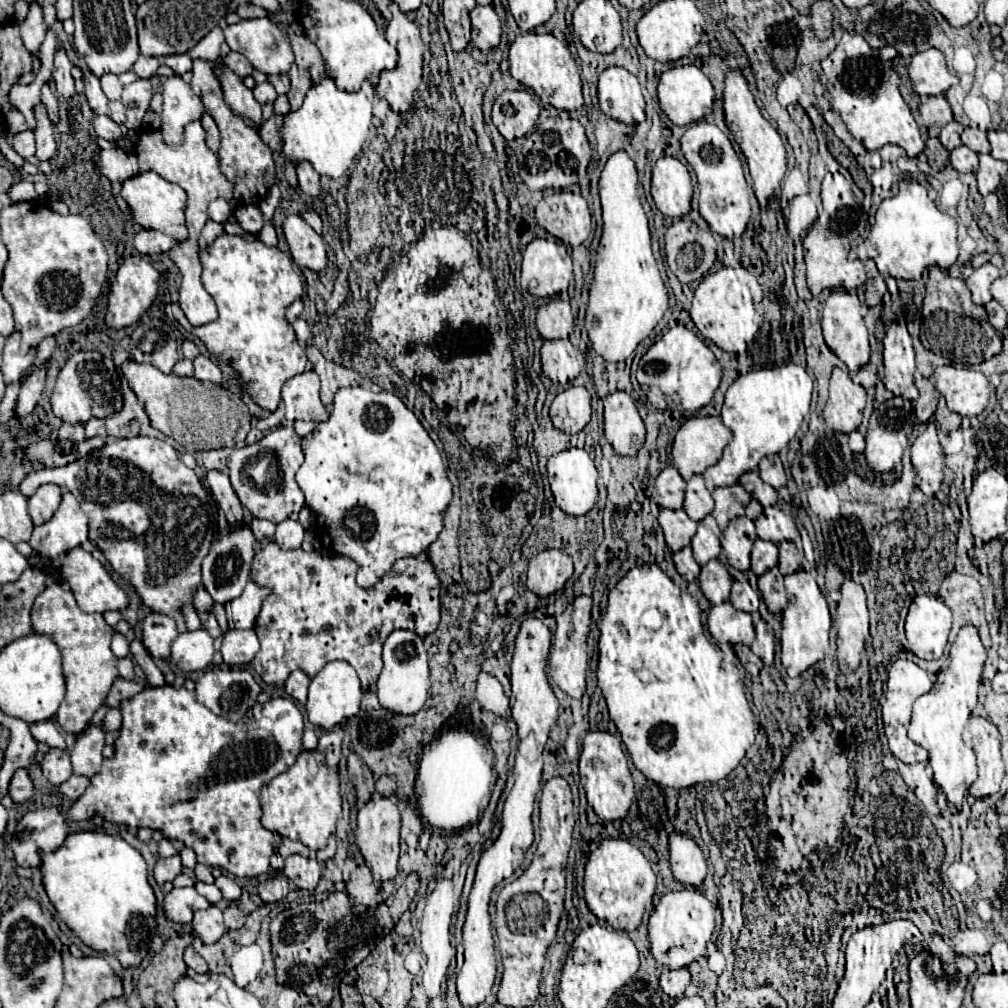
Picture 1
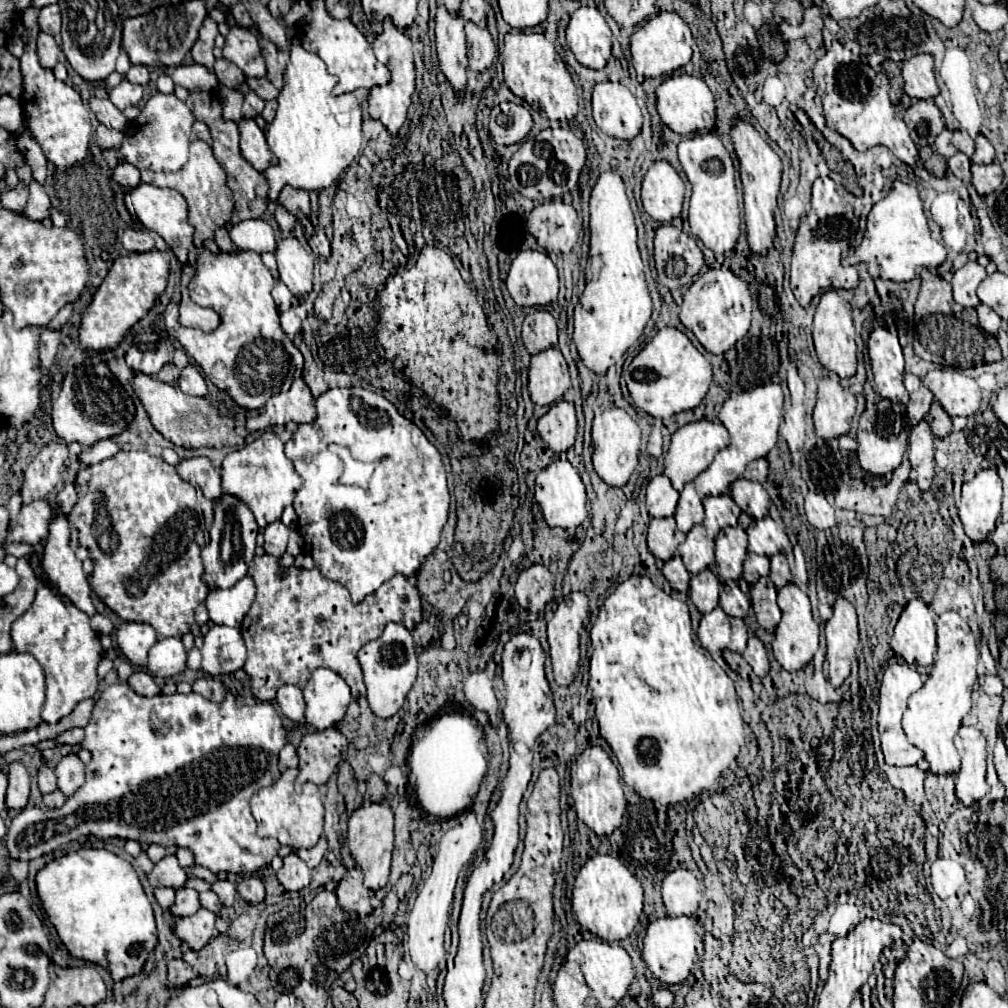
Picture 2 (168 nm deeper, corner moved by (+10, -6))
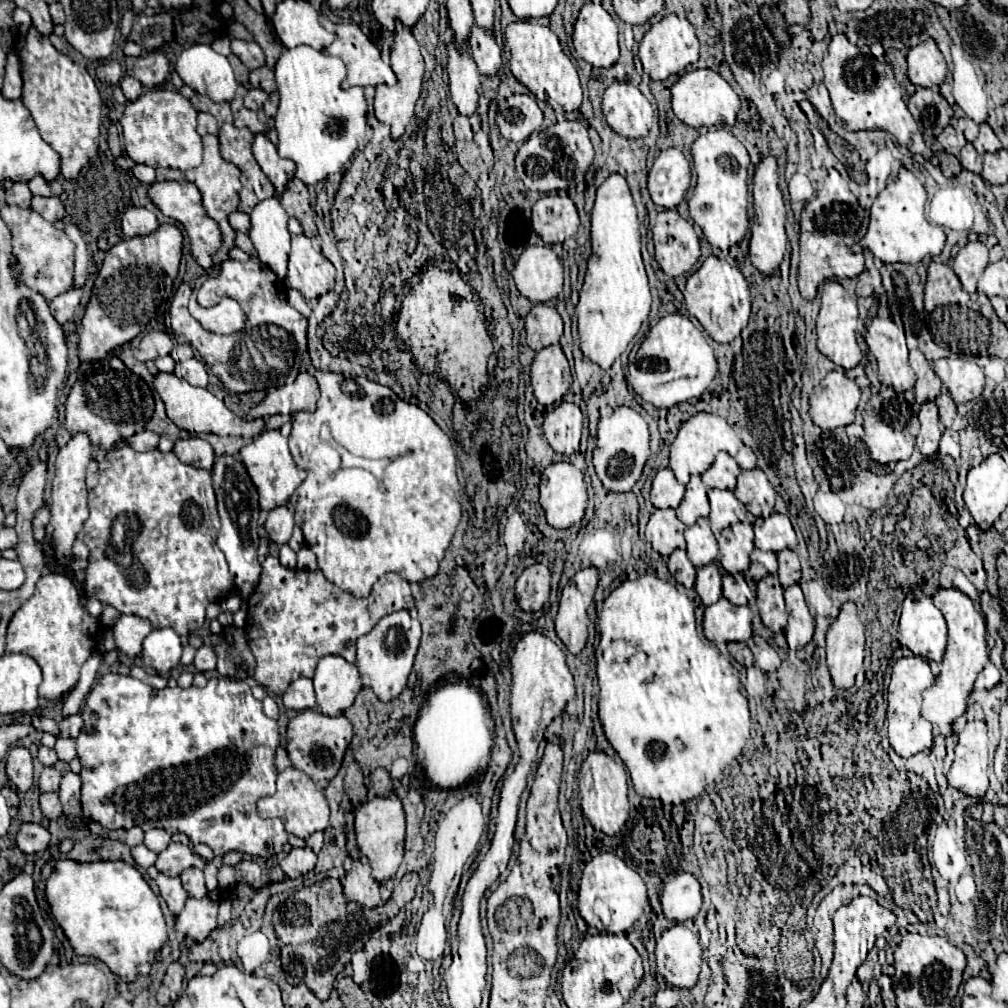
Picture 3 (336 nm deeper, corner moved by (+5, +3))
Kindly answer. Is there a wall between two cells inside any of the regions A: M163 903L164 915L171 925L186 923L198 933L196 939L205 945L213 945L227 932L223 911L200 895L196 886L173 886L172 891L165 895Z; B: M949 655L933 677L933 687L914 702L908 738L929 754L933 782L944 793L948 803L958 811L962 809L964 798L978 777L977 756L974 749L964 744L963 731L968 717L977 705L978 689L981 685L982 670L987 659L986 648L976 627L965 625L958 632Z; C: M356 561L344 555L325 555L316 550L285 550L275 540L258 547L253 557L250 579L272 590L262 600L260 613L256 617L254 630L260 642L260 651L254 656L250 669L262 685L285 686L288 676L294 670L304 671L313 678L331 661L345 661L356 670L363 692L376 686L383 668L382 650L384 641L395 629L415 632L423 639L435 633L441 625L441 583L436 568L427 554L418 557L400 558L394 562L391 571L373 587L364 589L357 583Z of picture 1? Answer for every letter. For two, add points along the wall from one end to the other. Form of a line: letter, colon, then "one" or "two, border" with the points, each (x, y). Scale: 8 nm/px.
A: two, border (210, 906), (197, 910), (193, 914), (189, 925)
B: one
C: one

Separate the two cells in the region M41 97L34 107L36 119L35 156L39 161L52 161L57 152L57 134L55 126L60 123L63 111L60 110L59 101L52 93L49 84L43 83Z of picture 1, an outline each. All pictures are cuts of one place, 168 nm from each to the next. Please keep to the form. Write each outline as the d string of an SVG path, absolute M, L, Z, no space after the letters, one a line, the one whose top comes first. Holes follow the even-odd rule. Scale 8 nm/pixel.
M47 82L43 83L41 88L41 97L40 101L46 105L48 111L48 118L52 121L52 124L57 126L60 123L61 118L63 117L63 111L60 110L59 101L52 93L49 84Z
M39 100L34 107L36 119L35 135L35 156L39 161L52 161L57 152L57 134L55 125L48 118L46 105Z

